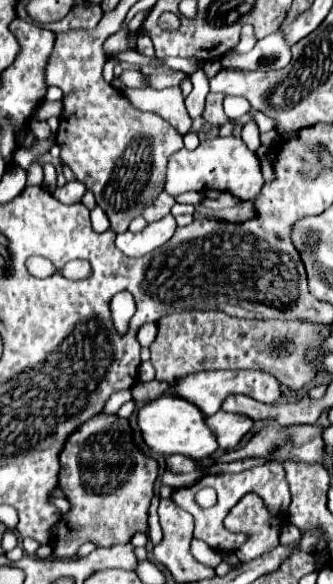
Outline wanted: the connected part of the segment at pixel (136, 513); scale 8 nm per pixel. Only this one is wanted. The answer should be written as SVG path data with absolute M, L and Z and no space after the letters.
M99 413L95 417L113 417L115 419L115 433L109 433L113 429L109 429L111 421L103 423L103 427L85 427L87 423L83 423L83 427L79 431L75 431L75 435L71 435L71 439L67 439L65 443L65 449L61 453L61 473L59 473L59 487L65 491L69 503L71 503L71 511L67 515L63 515L63 519L59 521L59 525L55 525L55 529L51 529L51 538L53 542L52 555L59 558L75 557L76 553L84 543L91 541L95 547L113 547L113 545L123 545L123 543L129 543L131 537L139 531L147 531L147 519L149 519L149 507L151 507L151 499L153 499L153 489L155 489L155 481L159 477L159 463L153 459L153 457L147 457L141 453L141 449L135 445L133 441L133 431L129 427L129 419L121 419L117 415L105 415L105 413Z

